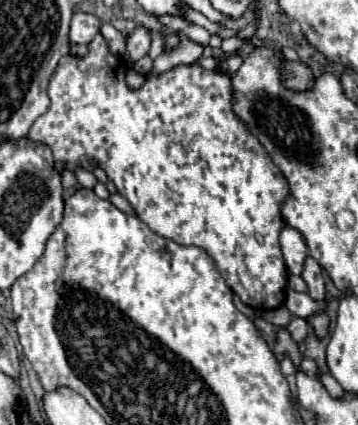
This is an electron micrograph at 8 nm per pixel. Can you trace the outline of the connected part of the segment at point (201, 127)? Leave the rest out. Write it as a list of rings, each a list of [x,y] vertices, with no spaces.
[[[99,33],[91,43],[89,43],[89,53],[85,55],[85,57],[77,57],[77,55],[67,55],[67,57],[63,57],[61,61],[59,61],[59,65],[57,65],[57,71],[55,71],[55,75],[51,77],[51,91],[49,91],[49,97],[51,97],[51,105],[49,105],[49,109],[47,109],[47,113],[45,115],[41,115],[39,119],[35,119],[35,123],[33,123],[33,127],[31,127],[31,131],[29,131],[29,139],[31,141],[41,141],[41,143],[45,143],[45,145],[49,145],[51,147],[51,151],[53,151],[53,157],[55,157],[55,167],[61,171],[63,167],[67,167],[67,169],[71,169],[71,171],[75,171],[75,167],[79,167],[79,165],[83,165],[83,167],[89,167],[91,165],[91,159],[93,161],[97,161],[103,169],[105,169],[105,173],[107,173],[107,177],[115,183],[115,187],[117,187],[117,191],[131,203],[131,207],[133,207],[133,211],[137,213],[137,217],[143,221],[143,223],[147,223],[147,227],[151,229],[151,231],[155,231],[155,233],[159,233],[161,237],[165,237],[165,239],[171,239],[171,241],[175,241],[175,243],[179,243],[179,245],[199,245],[201,249],[205,249],[211,257],[213,257],[213,261],[215,261],[215,265],[217,265],[217,269],[219,269],[219,273],[221,273],[221,277],[225,279],[225,283],[231,287],[231,291],[245,303],[245,305],[249,305],[249,307],[253,307],[253,309],[259,309],[259,311],[267,311],[267,309],[275,309],[275,307],[279,307],[281,303],[283,303],[283,293],[285,293],[285,287],[287,287],[287,267],[285,267],[285,261],[283,261],[283,255],[281,255],[281,247],[279,247],[279,233],[281,233],[281,229],[283,229],[283,219],[281,219],[281,209],[279,209],[279,205],[281,205],[281,201],[287,197],[287,181],[285,181],[285,177],[279,173],[279,169],[273,165],[273,161],[271,161],[271,157],[267,157],[267,153],[263,153],[263,147],[259,145],[259,141],[255,141],[255,137],[251,137],[251,133],[247,133],[247,127],[235,117],[235,113],[231,113],[231,85],[227,85],[227,75],[221,75],[221,73],[215,73],[215,71],[207,71],[207,69],[201,69],[199,65],[179,65],[179,67],[175,67],[175,69],[171,69],[171,71],[165,71],[163,75],[159,75],[159,77],[155,77],[155,79],[147,79],[145,81],[145,85],[141,87],[141,89],[137,89],[137,91],[131,91],[129,87],[127,87],[127,83],[125,81],[125,71],[121,71],[121,69],[111,69],[109,67],[109,61],[119,61],[119,57],[115,57],[115,55],[111,55],[109,53],[109,49],[107,49],[107,43],[105,43],[105,39],[103,39],[103,35]]]

